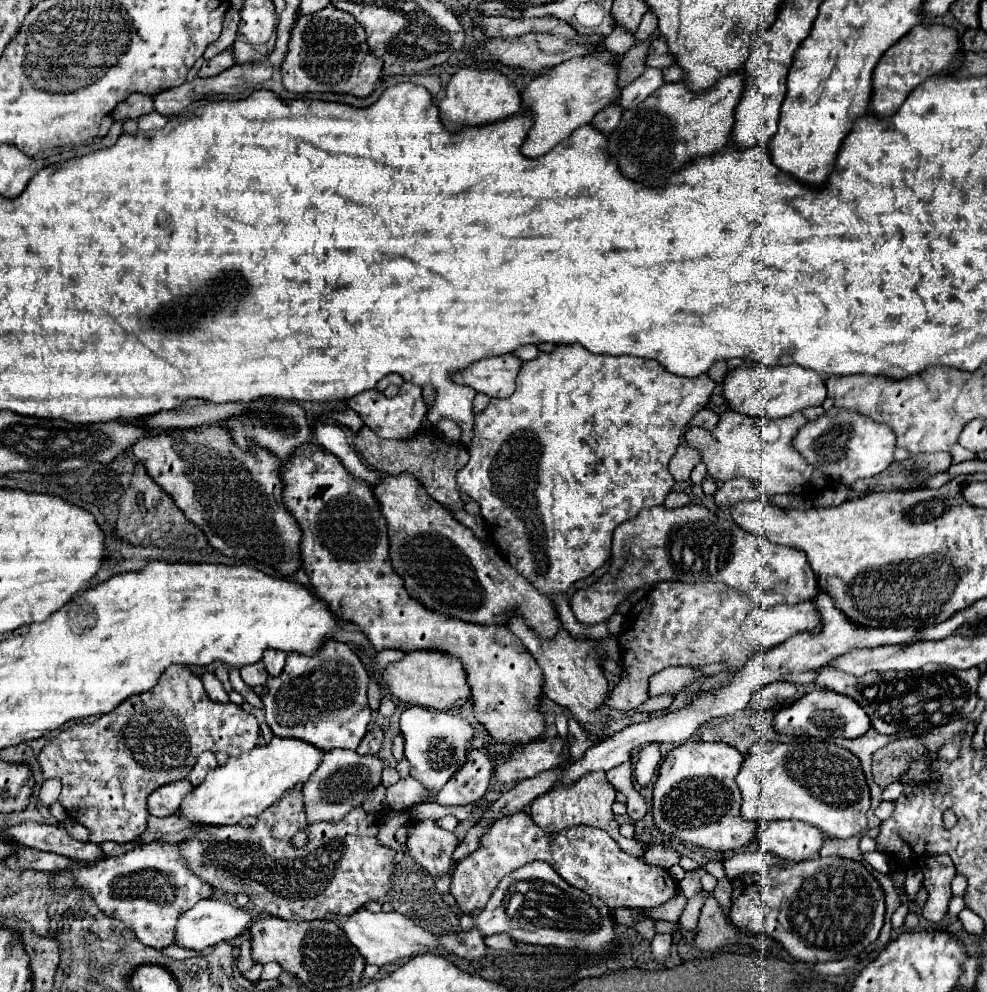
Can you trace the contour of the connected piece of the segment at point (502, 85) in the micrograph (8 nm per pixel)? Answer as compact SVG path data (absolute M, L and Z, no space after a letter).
M463 66L451 76L445 88L445 98L439 102L439 110L441 110L441 118L445 126L455 130L465 124L479 126L479 124L491 124L491 122L509 118L521 112L521 104L523 100L521 100L521 92L517 84L511 78L507 78L503 72L495 68L483 70L483 68Z

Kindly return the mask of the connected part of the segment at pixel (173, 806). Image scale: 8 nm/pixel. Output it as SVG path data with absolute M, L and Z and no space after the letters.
M179 780L175 784L165 784L163 788L155 790L149 800L147 800L147 808L153 816L169 816L169 814L177 814L181 810L181 802L183 798L193 790L189 780Z

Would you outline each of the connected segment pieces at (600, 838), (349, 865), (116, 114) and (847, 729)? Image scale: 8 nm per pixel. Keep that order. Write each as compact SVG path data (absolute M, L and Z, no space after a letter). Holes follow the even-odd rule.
M515 812L495 818L491 828L483 834L479 848L455 864L451 894L465 914L481 910L503 876L535 860L547 862L571 886L597 896L609 908L657 908L677 896L679 890L669 870L649 866L643 860L623 852L601 828L573 826L551 834L537 826L527 812Z
M295 790L287 792L287 796L279 800L279 804L265 808L255 818L243 818L239 824L233 826L201 826L193 838L187 838L177 846L191 872L205 884L211 884L213 890L221 894L247 894L253 910L289 922L303 922L311 918L325 918L327 914L349 916L373 900L383 900L383 896L391 888L391 876L395 872L395 850L381 846L375 836L377 820L365 814L363 808L353 808L343 820L335 824L309 824L303 816L303 794ZM249 826L255 830L253 834L247 834ZM299 828L305 828L311 836L311 842L303 850L295 850L289 846L291 836Z
M135 92L133 96L129 96L127 100L119 102L119 106L113 110L113 118L117 122L123 122L123 118L133 118L137 120L139 116L143 114L149 114L153 112L153 98L147 96L147 94L141 94L141 92Z
M813 690L793 704L787 704L779 710L775 710L773 720L775 732L787 734L787 736L817 736L817 738L857 738L863 736L869 728L869 716L865 710L849 696L837 694L833 690Z

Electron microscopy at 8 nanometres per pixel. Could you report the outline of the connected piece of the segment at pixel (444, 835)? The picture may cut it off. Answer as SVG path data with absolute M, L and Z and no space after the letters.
M413 820L407 824L407 852L433 878L441 878L451 870L451 856L459 840L453 832L443 830L433 820Z

